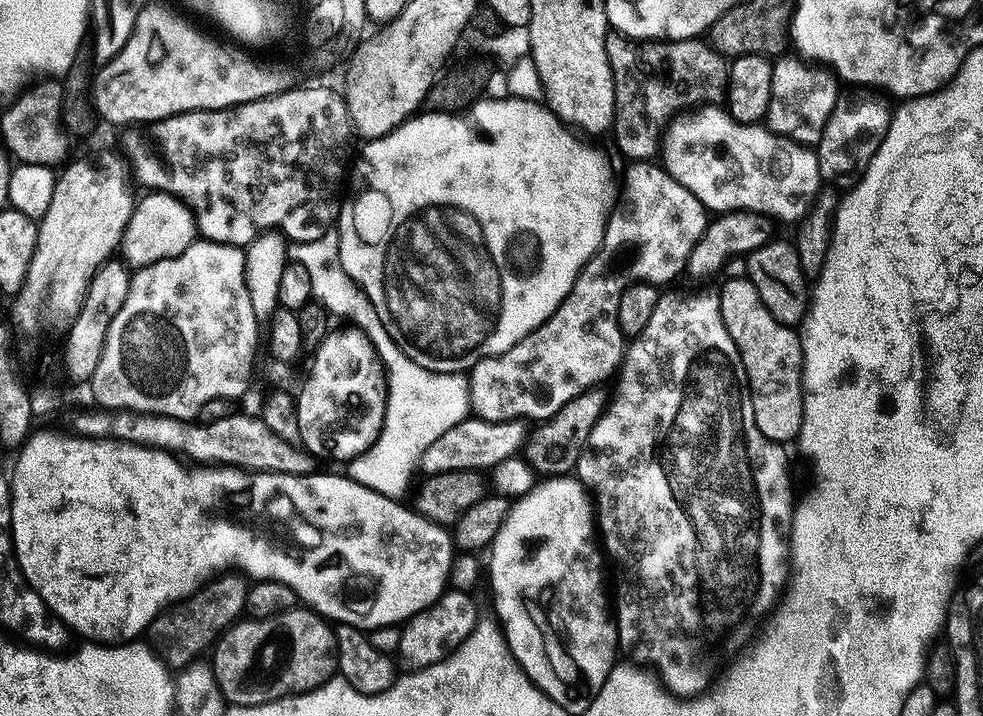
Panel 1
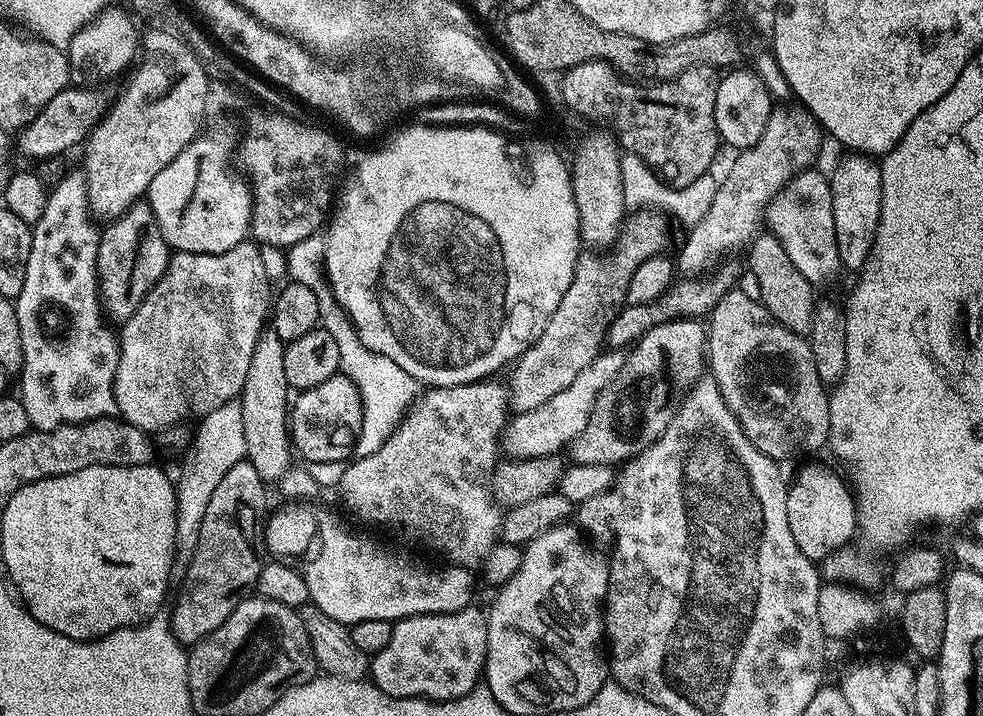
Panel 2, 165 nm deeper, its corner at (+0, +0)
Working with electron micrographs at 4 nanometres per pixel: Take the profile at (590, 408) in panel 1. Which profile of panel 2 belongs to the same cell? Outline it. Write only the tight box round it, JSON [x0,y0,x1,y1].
[571,318,706,466]

